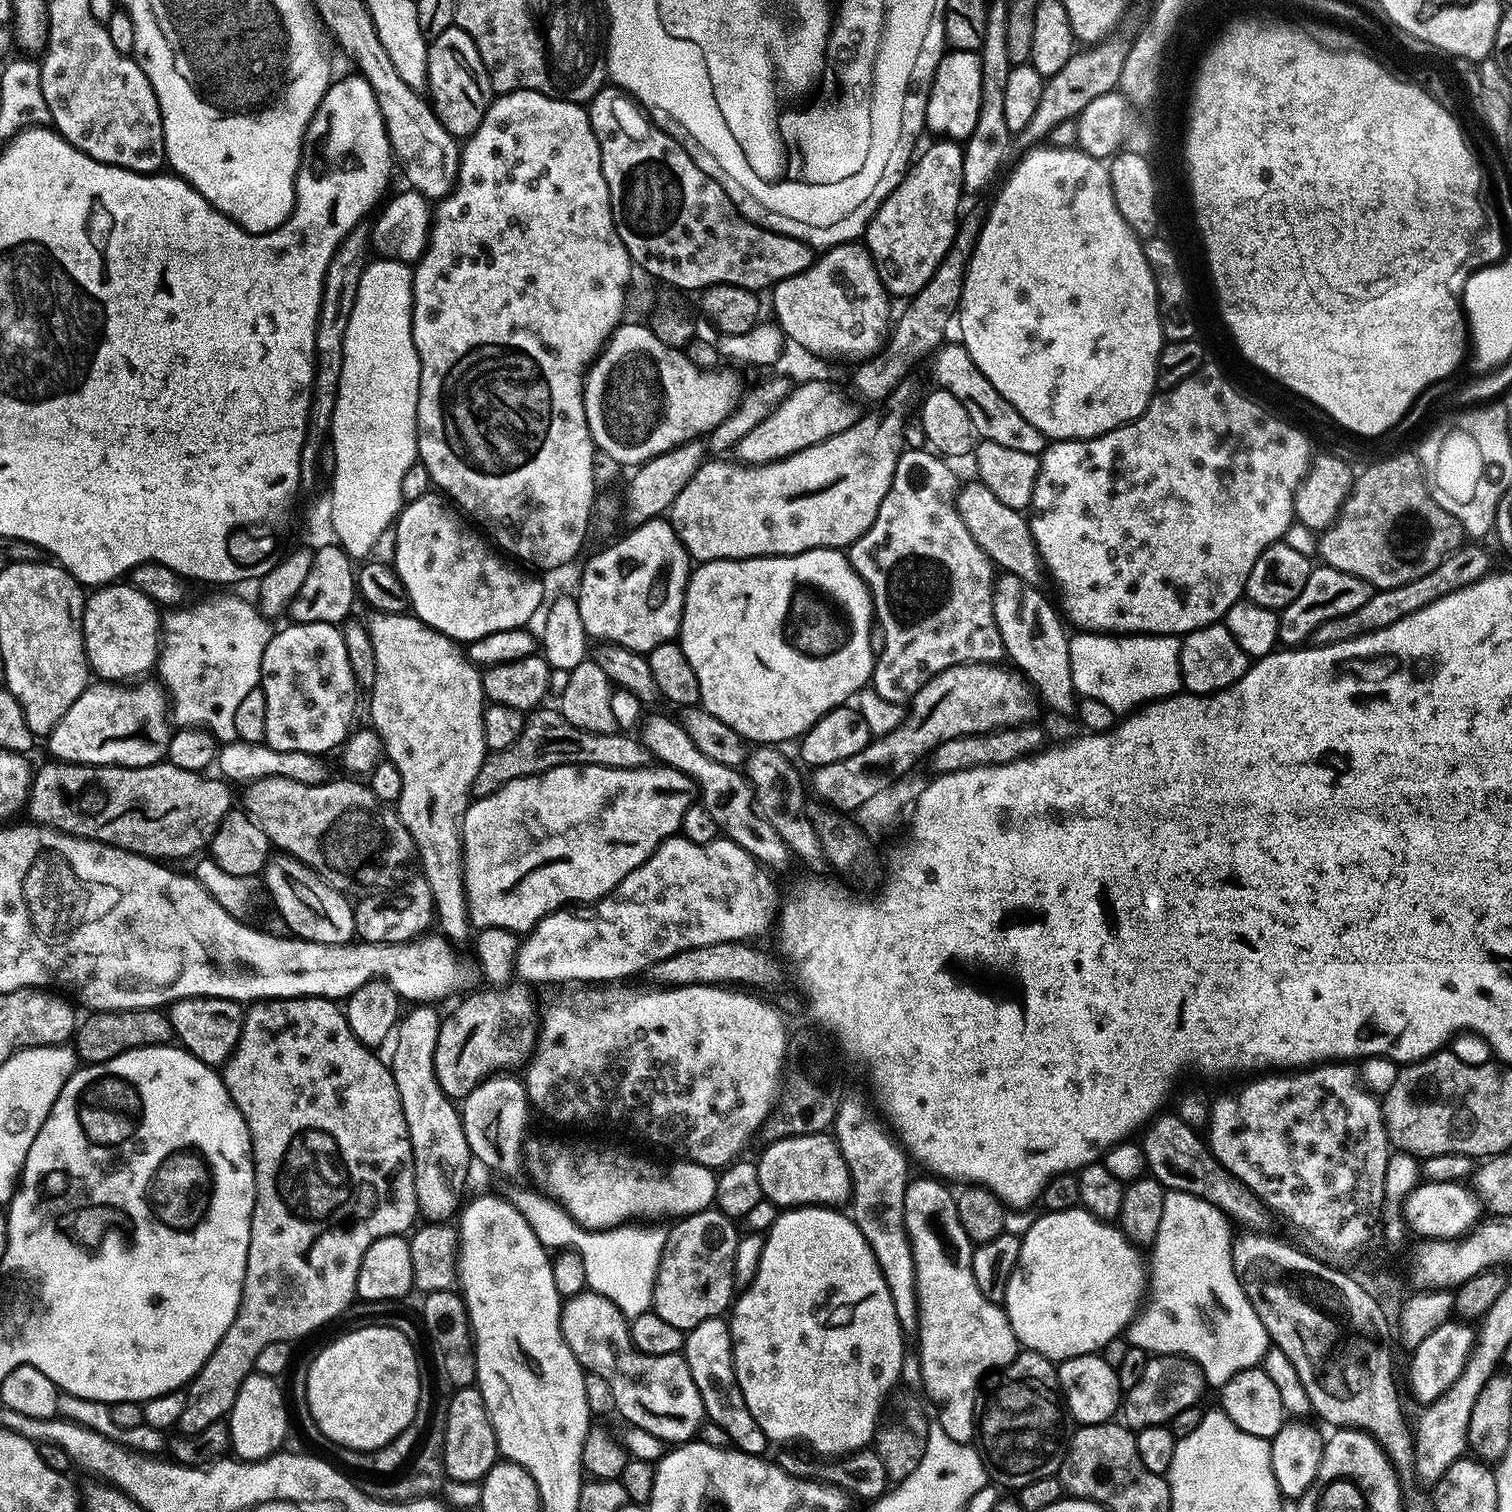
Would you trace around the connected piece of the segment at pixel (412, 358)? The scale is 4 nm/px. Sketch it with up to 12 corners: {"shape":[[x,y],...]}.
{"shape":[[376,258],[346,326],[330,441],[360,562],[417,463],[412,268]]}

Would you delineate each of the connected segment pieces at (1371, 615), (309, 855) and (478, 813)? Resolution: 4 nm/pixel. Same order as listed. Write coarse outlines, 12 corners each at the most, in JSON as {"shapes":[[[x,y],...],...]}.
{"shapes":[[[1461,543],[1430,574],[1373,591],[1330,618],[1319,646],[1346,642],[1478,582],[1494,568],[1480,544]],[[277,776],[242,808],[345,896],[395,889],[416,856],[367,783]],[[554,766],[460,822],[468,919],[527,934],[607,896],[698,789]]]}

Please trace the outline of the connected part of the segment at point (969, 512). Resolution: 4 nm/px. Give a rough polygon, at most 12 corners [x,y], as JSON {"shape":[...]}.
{"shape":[[979,482],[956,505],[997,569],[1041,583],[1029,517]]}

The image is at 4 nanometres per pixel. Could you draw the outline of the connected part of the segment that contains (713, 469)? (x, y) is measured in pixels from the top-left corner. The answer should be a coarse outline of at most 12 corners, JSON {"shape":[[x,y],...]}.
{"shape":[[903,398],[772,464],[701,464],[696,562],[844,550],[906,448]]}

